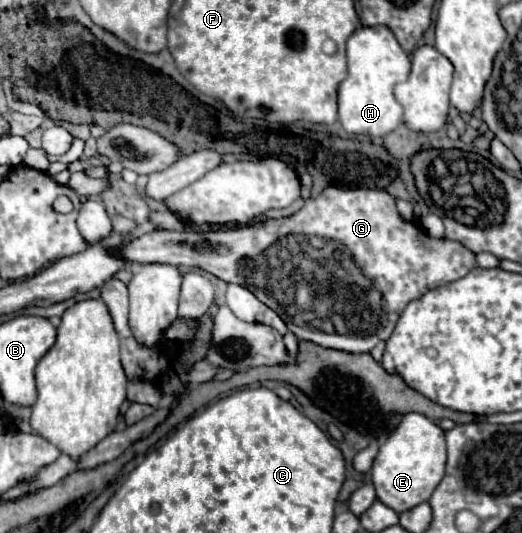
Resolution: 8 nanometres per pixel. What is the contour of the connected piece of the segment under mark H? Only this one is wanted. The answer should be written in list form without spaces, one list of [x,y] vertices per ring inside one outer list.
[[[361,26],[347,40],[349,74],[339,86],[339,122],[351,134],[385,136],[401,124],[403,108],[393,96],[393,86],[409,78],[411,58],[387,26]]]

